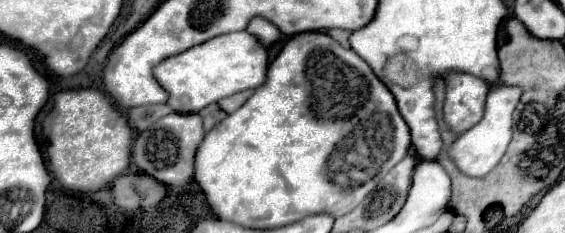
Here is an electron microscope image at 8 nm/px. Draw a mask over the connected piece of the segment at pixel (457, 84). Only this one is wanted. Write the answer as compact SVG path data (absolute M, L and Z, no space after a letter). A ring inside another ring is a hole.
M446 73L446 99L444 99L444 121L448 129L460 137L472 129L482 117L486 107L486 95L490 85L468 73Z

